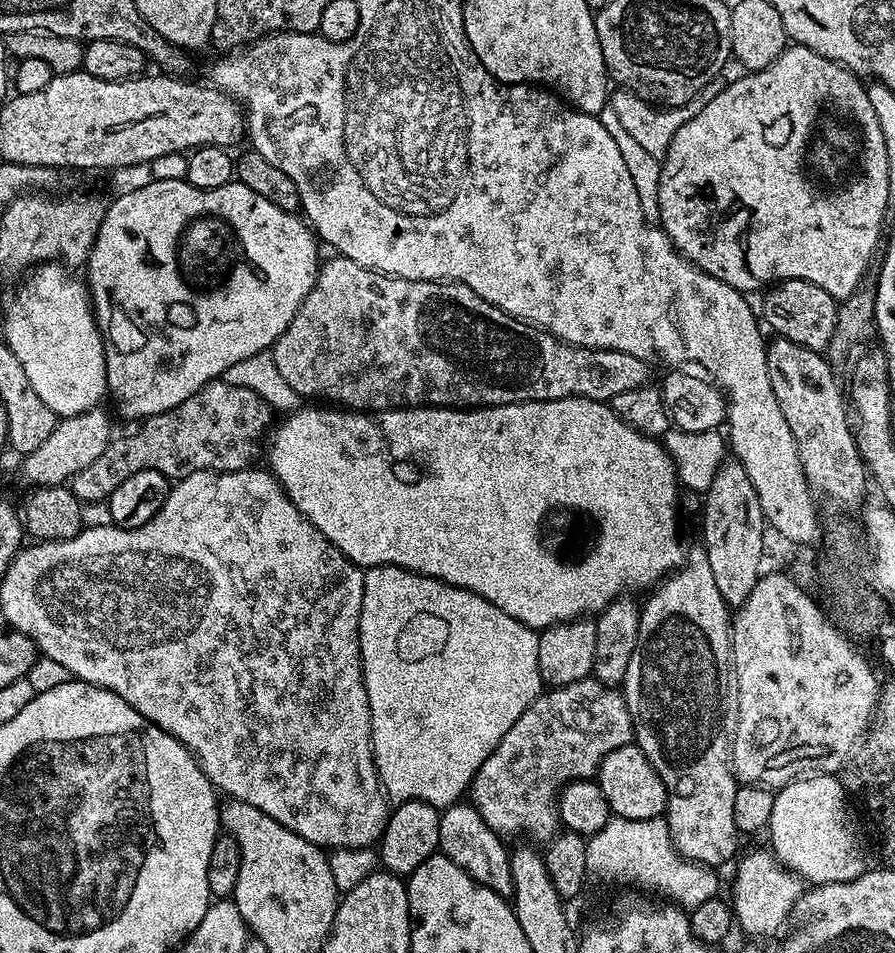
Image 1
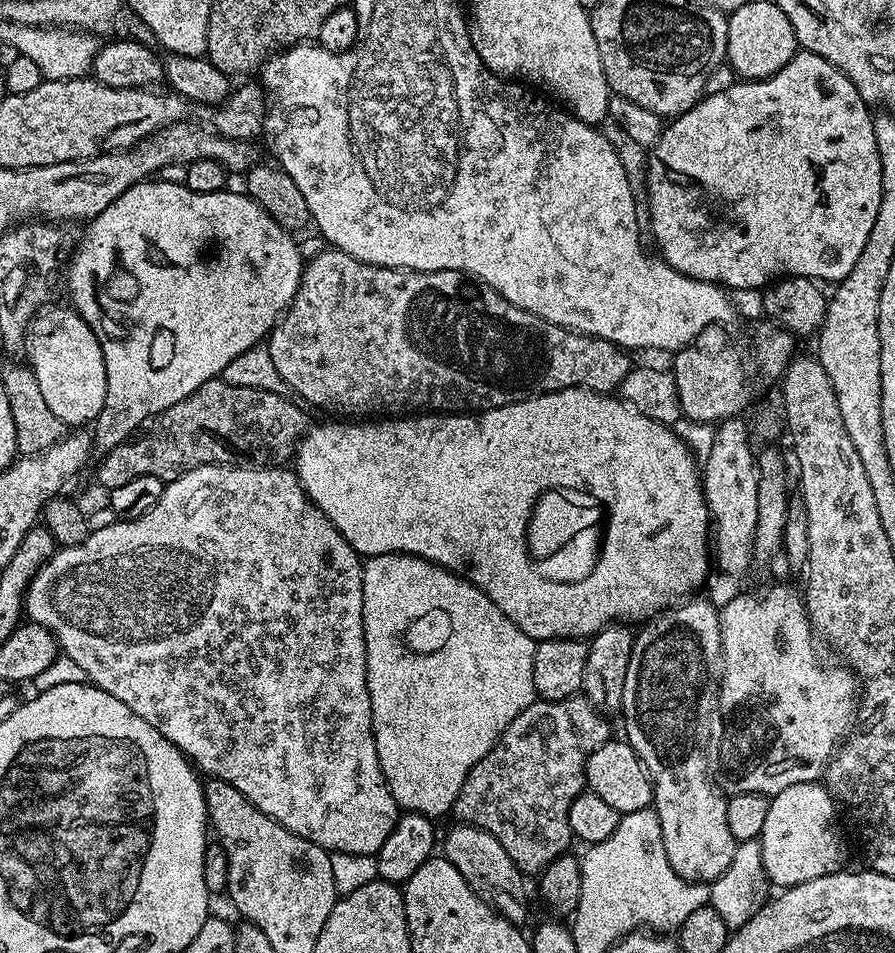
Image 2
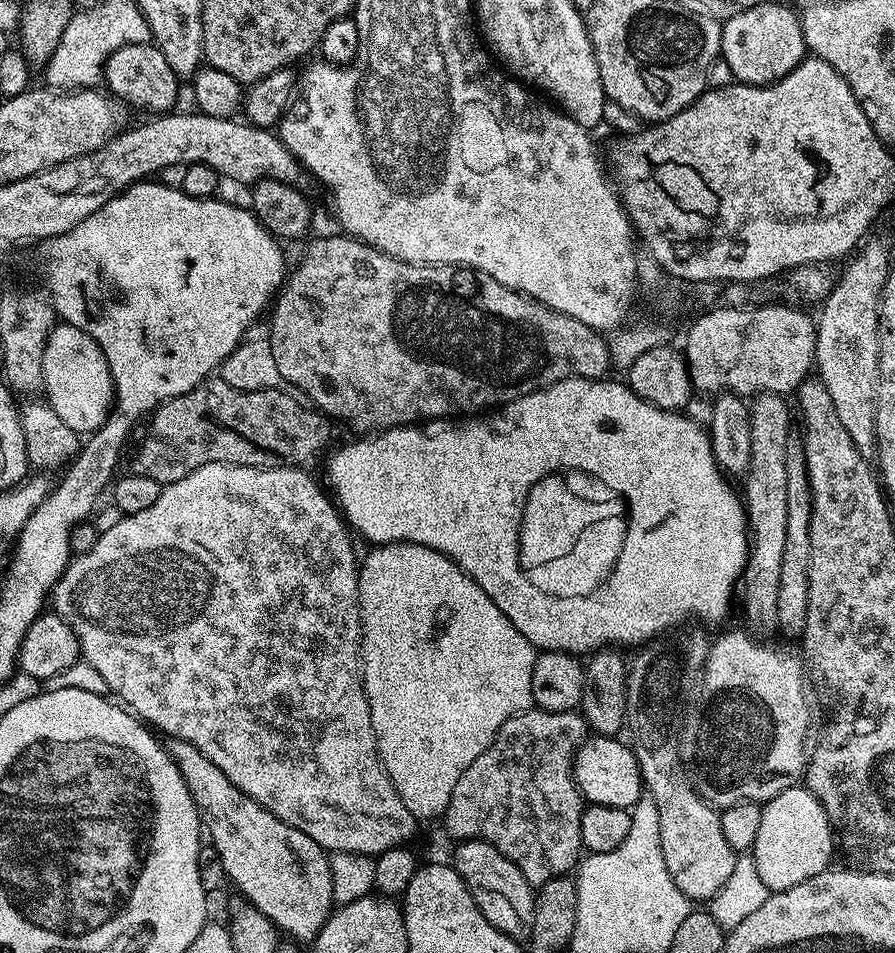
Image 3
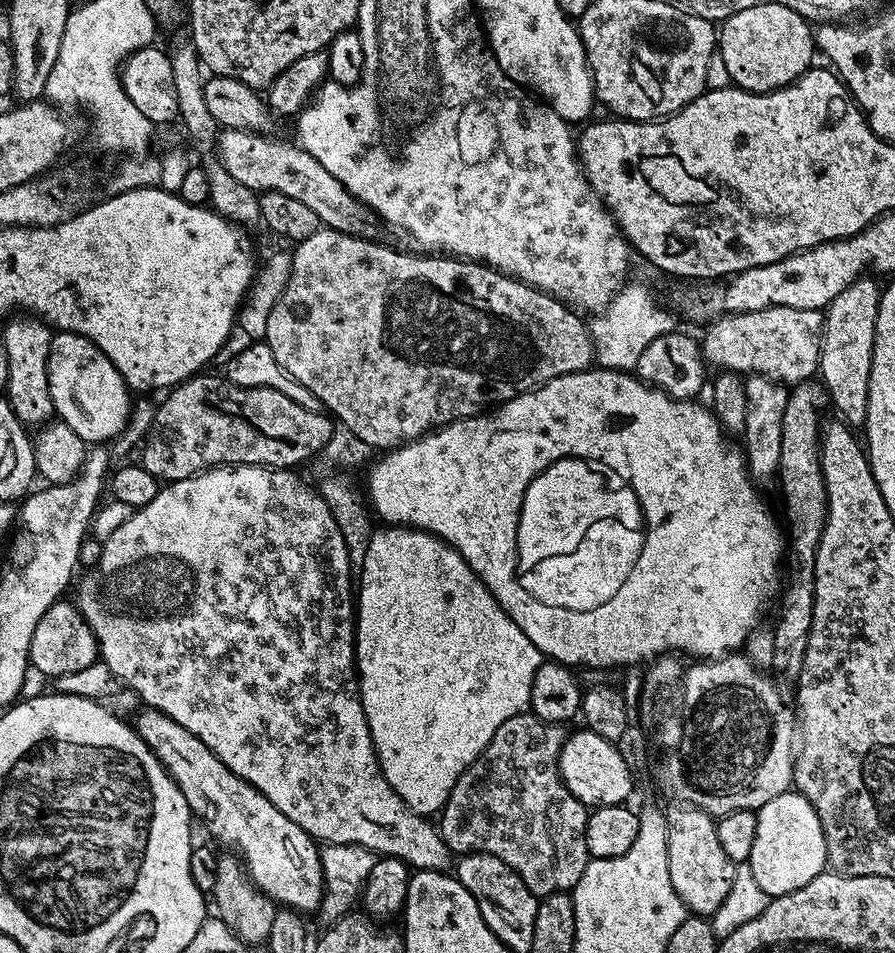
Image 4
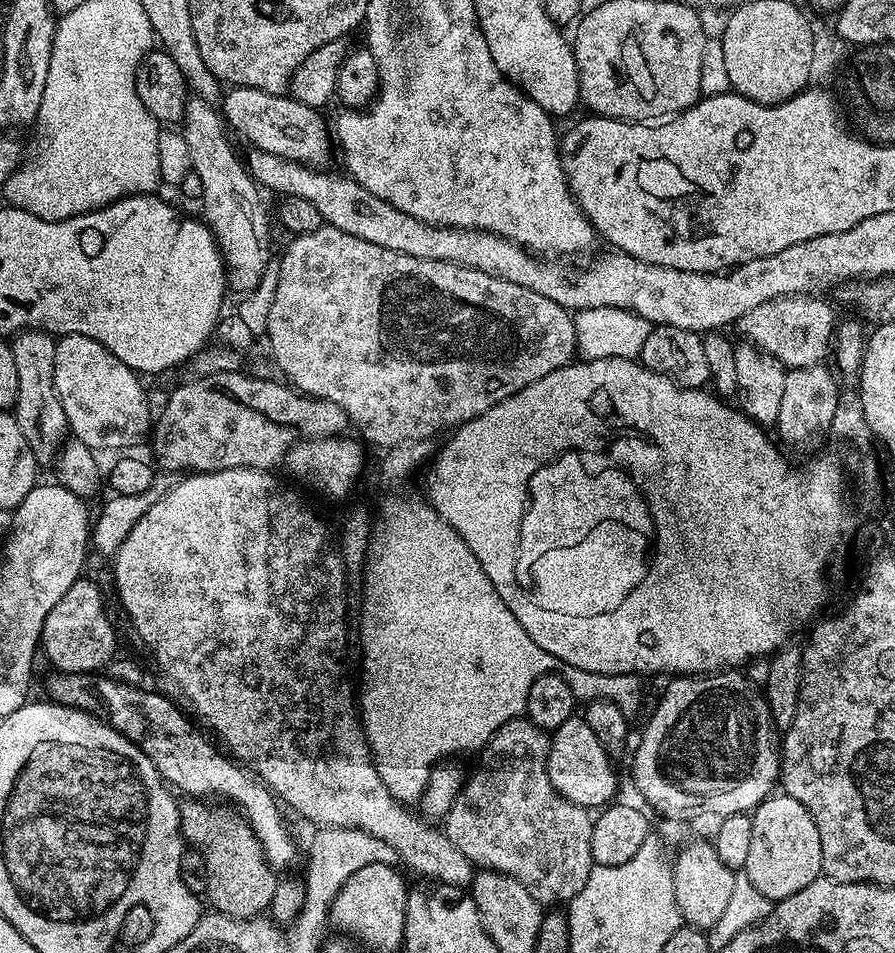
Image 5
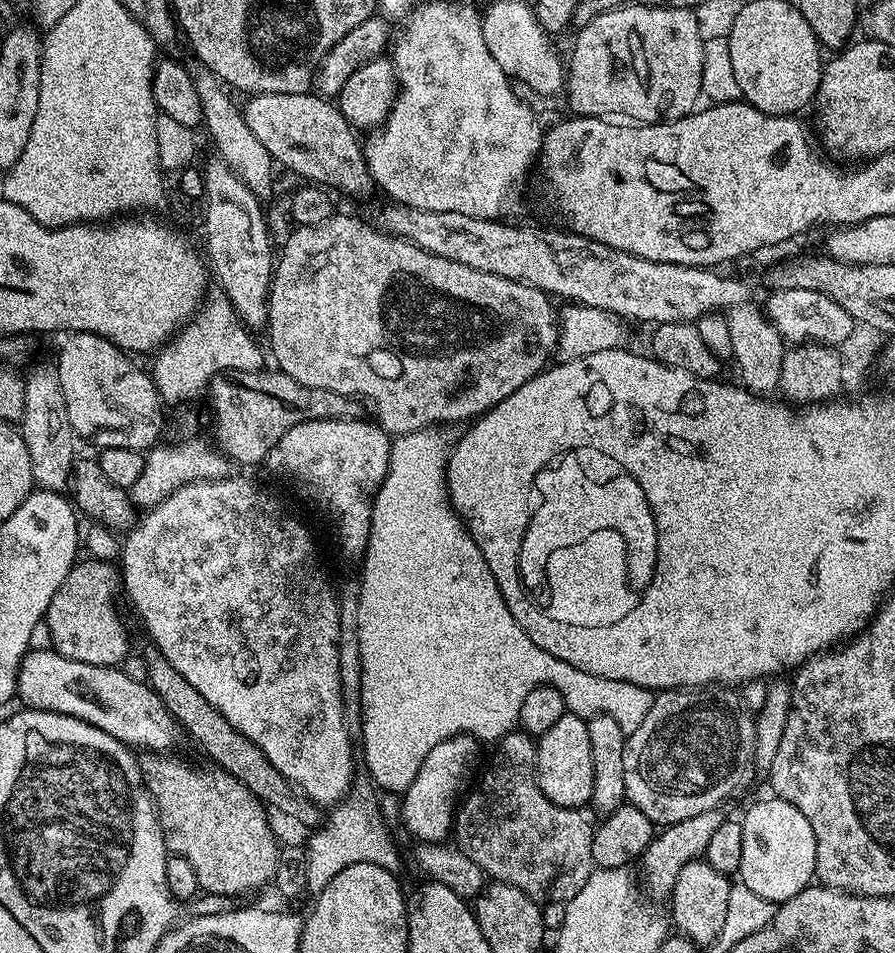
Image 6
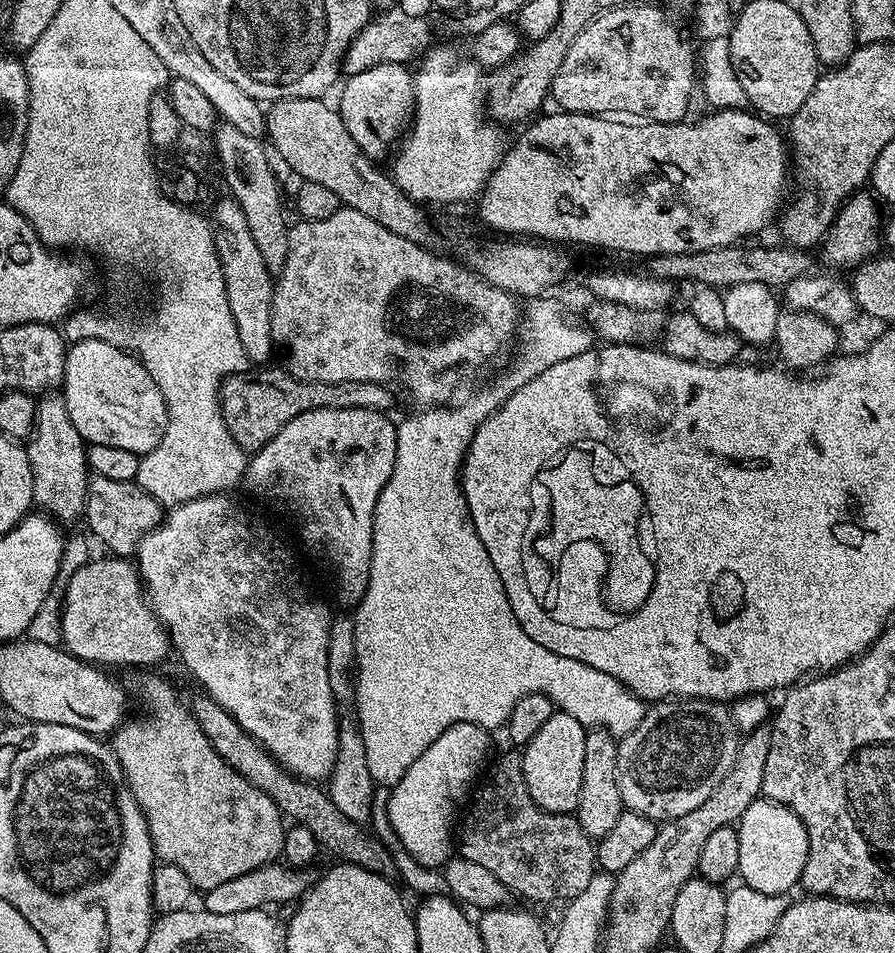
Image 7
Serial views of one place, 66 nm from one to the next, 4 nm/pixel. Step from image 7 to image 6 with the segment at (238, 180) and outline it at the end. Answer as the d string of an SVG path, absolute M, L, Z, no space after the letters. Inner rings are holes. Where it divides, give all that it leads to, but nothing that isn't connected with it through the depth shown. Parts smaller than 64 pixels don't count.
M196 66L191 69L192 81L194 82L194 90L198 90L198 98L202 106L202 114L204 115L202 124L212 135L212 142L216 146L215 152L219 159L226 162L226 166L230 166L230 170L242 183L252 191L256 197L264 198L268 191L272 188L272 168L274 169L274 161L266 150L266 146L262 146L262 142L258 142L258 138L254 138L250 128L244 122L244 113L234 101L228 97L229 91L223 80L220 80L210 69L203 66Z

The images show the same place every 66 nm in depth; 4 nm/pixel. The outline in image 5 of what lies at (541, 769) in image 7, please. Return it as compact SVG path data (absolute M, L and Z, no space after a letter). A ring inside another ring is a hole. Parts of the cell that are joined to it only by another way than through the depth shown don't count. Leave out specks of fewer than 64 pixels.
M573 714L550 736L548 750L548 773L550 782L562 798L589 810L599 810L611 803L616 792L616 772L608 751L598 742L598 734L586 726L579 715Z

